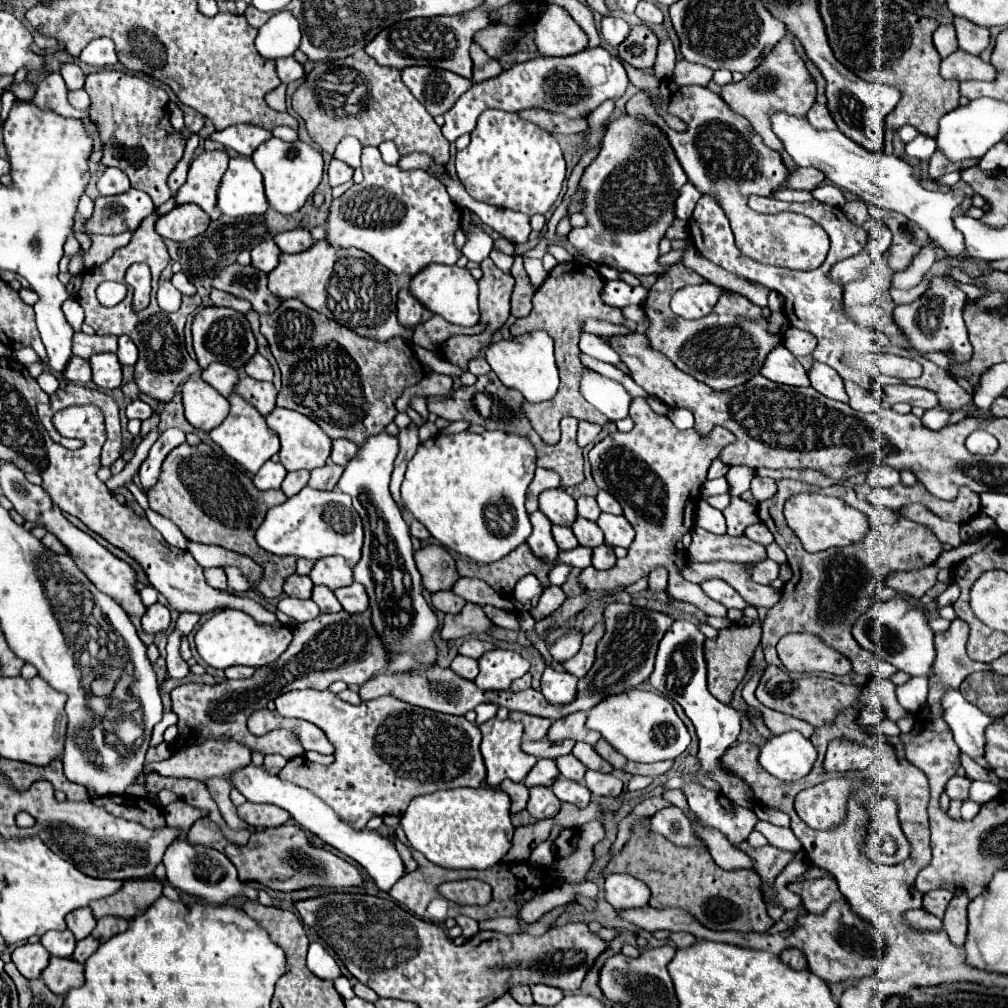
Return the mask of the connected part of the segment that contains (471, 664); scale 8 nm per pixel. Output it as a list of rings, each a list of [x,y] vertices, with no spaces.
[[[457,655],[457,657],[453,659],[451,669],[453,669],[459,677],[463,677],[463,679],[467,679],[467,681],[475,681],[475,677],[479,675],[479,665],[477,665],[477,661],[475,661],[475,659],[469,659],[469,657],[463,657],[463,655]]]

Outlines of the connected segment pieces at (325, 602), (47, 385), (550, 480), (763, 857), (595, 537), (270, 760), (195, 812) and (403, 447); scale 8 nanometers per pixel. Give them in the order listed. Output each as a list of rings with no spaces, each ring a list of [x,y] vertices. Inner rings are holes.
[[[315,587],[311,599],[319,605],[321,613],[339,613],[343,609],[341,603],[337,601],[337,597],[333,595],[333,591],[327,587]]]
[[[43,371],[43,373],[39,375],[37,383],[39,383],[39,387],[41,387],[47,395],[53,395],[53,393],[59,389],[59,381],[57,381],[57,377],[55,377],[53,373],[49,373],[49,371]]]
[[[537,467],[537,469],[535,469],[535,477],[533,477],[533,481],[531,481],[529,489],[527,489],[527,503],[525,503],[527,513],[537,511],[537,509],[539,509],[539,507],[537,507],[537,497],[539,497],[539,493],[545,491],[545,489],[553,489],[553,487],[559,487],[559,477],[553,475],[549,469]]]
[[[745,841],[743,845],[739,845],[739,849],[743,849],[747,855],[751,855],[751,857],[755,859],[755,869],[757,869],[757,873],[761,875],[761,879],[767,881],[767,883],[771,883],[771,881],[775,879],[775,875],[781,873],[781,871],[785,869],[785,865],[795,859],[795,853],[779,851],[779,849],[771,847],[771,845],[755,851],[755,849],[751,849],[751,847],[747,845],[747,841]]]
[[[579,517],[579,519],[573,523],[571,529],[573,529],[573,533],[575,533],[579,545],[583,545],[583,547],[591,547],[591,549],[603,545],[603,531],[599,529],[597,523]]]
[[[267,755],[265,761],[263,761],[263,767],[265,767],[271,775],[277,775],[277,773],[285,767],[285,763],[287,763],[287,759],[281,757],[281,755]]]
[[[181,799],[175,801],[175,803],[171,803],[171,805],[167,805],[167,807],[163,809],[163,813],[165,813],[167,825],[173,827],[173,829],[179,829],[179,831],[181,831],[181,833],[177,835],[177,839],[183,839],[183,837],[187,835],[189,827],[193,825],[193,821],[205,815],[205,813],[201,813],[199,809],[193,809],[191,805],[187,807],[185,801],[181,801]]]
[[[401,429],[401,433],[399,433],[397,439],[399,439],[399,455],[395,459],[395,469],[393,469],[393,479],[391,479],[391,495],[393,495],[396,503],[403,503],[401,497],[399,497],[399,485],[403,481],[405,467],[407,467],[409,459],[415,455],[415,451],[419,447],[417,429],[413,429],[413,431]]]

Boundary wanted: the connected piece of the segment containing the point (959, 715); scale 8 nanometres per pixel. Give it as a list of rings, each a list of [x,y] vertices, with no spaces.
[[[947,689],[943,693],[941,713],[943,713],[943,721],[953,731],[953,737],[959,749],[967,753],[971,759],[981,757],[981,749],[985,745],[983,733],[985,733],[985,727],[993,723],[993,715],[971,705],[961,695],[959,689]]]

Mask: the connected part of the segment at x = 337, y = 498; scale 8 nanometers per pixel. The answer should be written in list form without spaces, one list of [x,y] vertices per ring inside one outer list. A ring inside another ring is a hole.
[[[303,487],[297,495],[267,511],[263,523],[255,531],[255,539],[259,547],[275,555],[295,555],[311,561],[329,555],[341,555],[347,559],[349,565],[355,565],[361,559],[363,525],[351,505],[349,495],[337,489],[317,491],[311,487]]]

